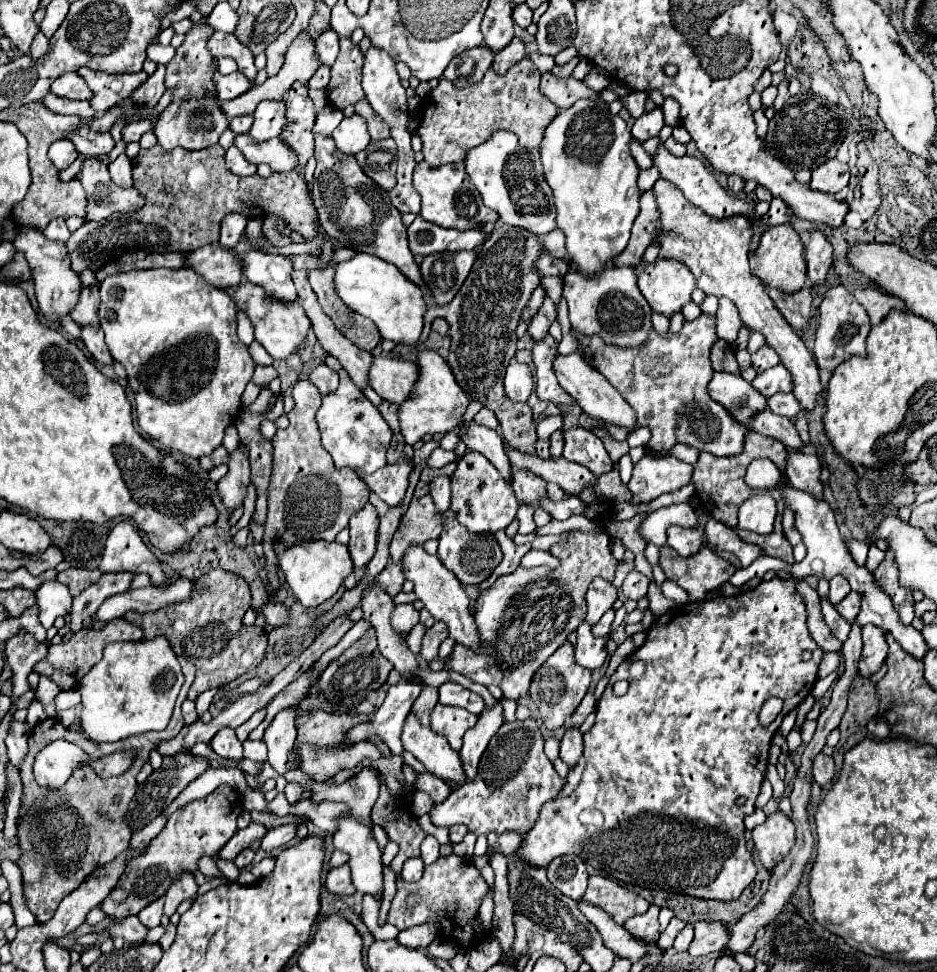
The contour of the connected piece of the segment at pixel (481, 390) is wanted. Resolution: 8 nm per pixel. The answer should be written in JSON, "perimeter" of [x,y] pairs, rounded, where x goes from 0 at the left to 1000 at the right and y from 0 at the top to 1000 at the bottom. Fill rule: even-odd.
{"perimeter":[[[530,229],[524,244],[513,254],[513,260],[509,262],[509,269],[486,308],[477,314],[460,314],[454,322],[451,336],[454,347],[462,328],[473,326],[479,330],[481,357],[477,373],[488,394],[503,410],[511,410],[530,427],[539,454],[560,466],[571,464],[569,458],[573,452],[573,435],[569,433],[569,423],[565,417],[552,417],[539,408],[537,384],[550,365],[550,338],[556,330],[556,320],[567,308],[569,297],[575,293],[569,271],[577,260],[580,254],[569,240]]]}

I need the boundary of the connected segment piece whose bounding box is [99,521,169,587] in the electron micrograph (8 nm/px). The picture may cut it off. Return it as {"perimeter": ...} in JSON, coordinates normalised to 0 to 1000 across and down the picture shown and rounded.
{"perimeter":[[[129,536],[116,548],[110,577],[106,581],[108,590],[157,590],[163,604],[176,604],[180,592],[174,587],[170,575],[153,559],[148,546],[138,536]]]}

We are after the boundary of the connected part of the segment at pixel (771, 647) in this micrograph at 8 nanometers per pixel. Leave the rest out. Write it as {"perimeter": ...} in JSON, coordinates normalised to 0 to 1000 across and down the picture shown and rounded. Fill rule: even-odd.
{"perimeter":[[[825,594],[823,598],[810,600],[806,606],[793,608],[784,614],[774,614],[767,612],[763,616],[752,616],[744,620],[731,620],[723,622],[720,627],[712,629],[703,637],[697,639],[697,643],[691,649],[691,659],[686,666],[682,666],[650,699],[639,723],[637,723],[637,742],[631,748],[631,752],[624,754],[624,773],[618,785],[607,793],[603,810],[597,814],[597,818],[590,824],[584,824],[580,832],[575,834],[575,841],[567,855],[558,861],[558,869],[550,878],[550,888],[554,890],[565,890],[565,892],[584,892],[592,882],[614,878],[618,880],[624,888],[629,888],[635,894],[646,896],[650,902],[663,906],[663,908],[676,908],[680,913],[691,913],[699,917],[714,917],[714,919],[727,919],[727,921],[737,921],[737,923],[748,923],[748,925],[765,925],[765,927],[782,927],[793,919],[793,913],[799,913],[801,906],[808,900],[806,886],[801,882],[801,876],[797,873],[795,865],[795,849],[793,843],[795,838],[806,834],[806,825],[811,815],[811,810],[816,799],[819,791],[819,781],[821,781],[821,769],[823,769],[823,758],[831,750],[834,740],[851,727],[868,709],[872,701],[872,688],[878,678],[878,670],[874,664],[868,659],[861,647],[861,627],[859,618],[851,612],[848,600],[844,596],[831,596]],[[857,670],[866,670],[868,678],[857,682]],[[676,680],[686,680],[688,682],[688,692],[682,699],[671,697],[671,686]],[[658,701],[671,701],[671,709],[667,715],[656,715],[654,705]],[[821,717],[831,717],[836,719],[836,729],[831,738],[821,746],[812,748],[808,742],[810,729],[816,719]],[[673,820],[686,820],[686,828],[676,826]],[[795,820],[795,828],[787,828],[787,822]]]}

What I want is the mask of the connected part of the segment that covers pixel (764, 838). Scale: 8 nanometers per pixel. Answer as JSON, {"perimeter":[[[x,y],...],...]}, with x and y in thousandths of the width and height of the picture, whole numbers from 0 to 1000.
{"perimeter":[[[827,834],[819,841],[816,847],[808,849],[804,855],[804,865],[806,865],[806,873],[810,876],[810,884],[812,888],[819,892],[819,894],[825,894],[829,888],[836,886],[836,882],[844,876],[844,871],[848,869],[848,851],[846,851],[846,845],[844,841],[840,841],[838,836],[834,834]]]}

